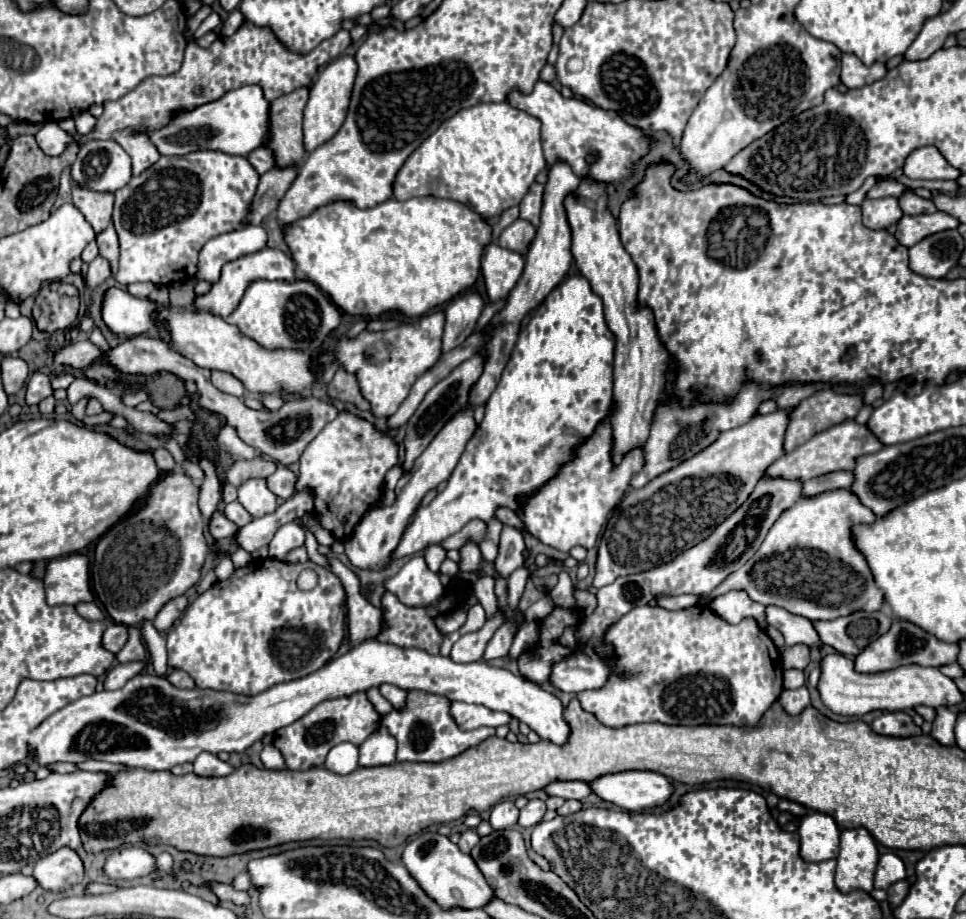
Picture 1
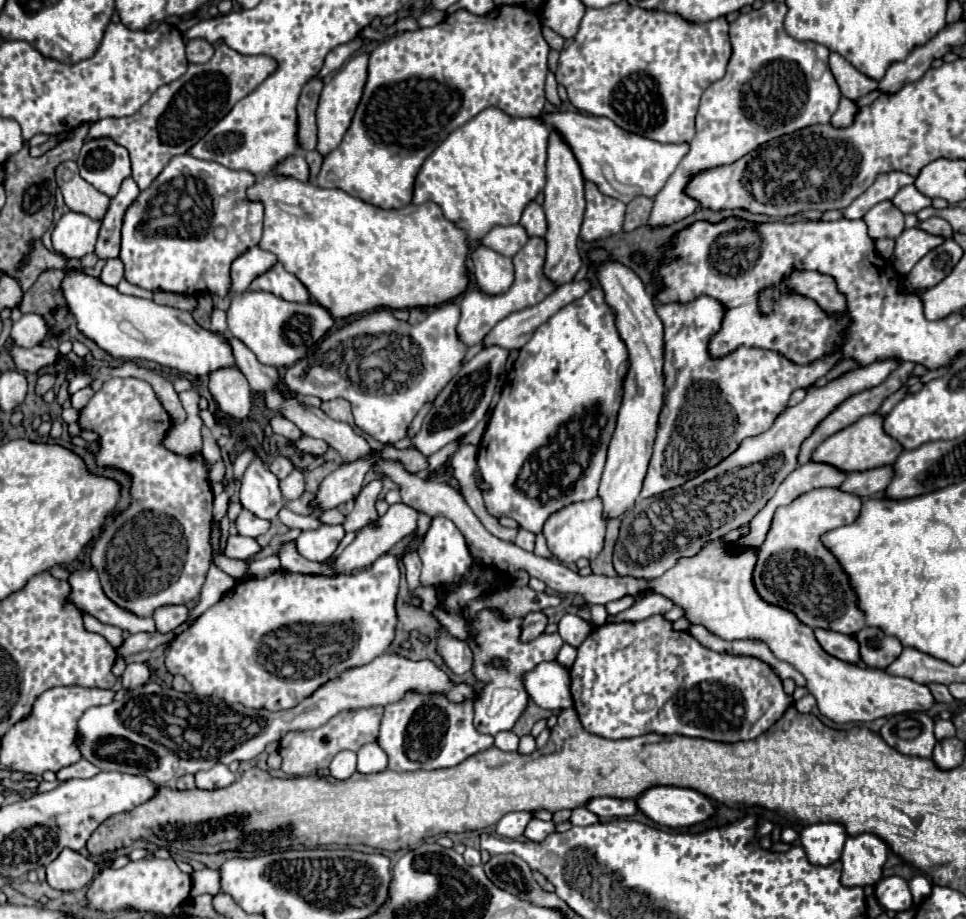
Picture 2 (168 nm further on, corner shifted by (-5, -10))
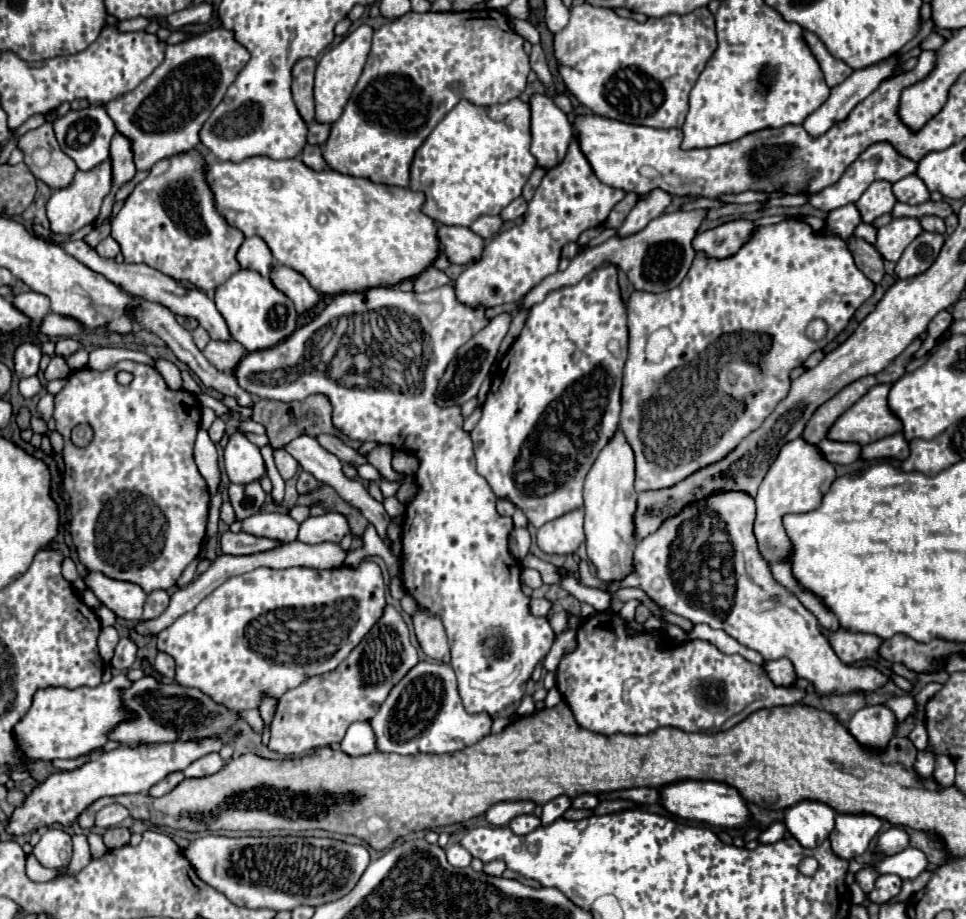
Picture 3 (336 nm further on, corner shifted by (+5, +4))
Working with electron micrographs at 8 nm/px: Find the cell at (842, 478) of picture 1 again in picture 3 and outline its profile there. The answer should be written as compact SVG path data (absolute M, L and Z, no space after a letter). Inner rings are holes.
M902 432L886 436L886 438L876 440L862 448L862 458L868 458L868 460L878 460L878 458L904 460L904 458L908 458L908 454L910 454L908 440L904 438Z

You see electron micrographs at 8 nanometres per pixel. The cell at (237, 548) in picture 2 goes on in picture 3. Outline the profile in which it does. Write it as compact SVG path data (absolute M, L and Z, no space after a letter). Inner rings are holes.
M224 534L220 536L220 548L224 554L232 556L250 556L250 554L260 554L266 550L272 550L280 546L282 542L270 540L270 538L258 538L252 534Z

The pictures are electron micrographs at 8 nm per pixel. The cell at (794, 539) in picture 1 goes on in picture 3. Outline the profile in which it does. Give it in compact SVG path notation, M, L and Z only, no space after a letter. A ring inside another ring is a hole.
M796 438L792 442L786 442L780 448L780 454L776 458L776 462L772 462L772 466L768 468L768 474L764 476L758 494L756 494L756 508L758 508L758 520L754 524L754 532L760 544L760 552L768 562L768 568L774 576L774 580L782 586L786 586L820 622L822 628L836 632L838 620L836 616L822 604L822 600L818 596L814 596L812 592L806 592L804 588L800 588L800 584L794 580L790 564L788 564L788 556L790 556L790 542L788 536L784 532L782 526L782 516L784 514L802 514L802 512L810 512L816 506L820 506L822 496L828 492L828 488L832 486L832 482L836 480L836 472L832 462L828 462L824 458L824 454L820 454L820 448L814 444L804 442L804 438Z

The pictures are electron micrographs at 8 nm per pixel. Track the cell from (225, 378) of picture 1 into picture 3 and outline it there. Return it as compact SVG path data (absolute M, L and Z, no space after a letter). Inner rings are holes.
M210 340L208 346L204 348L204 356L212 366L216 366L218 370L230 370L230 372L236 368L236 364L242 360L244 354L246 354L244 346L240 346L234 340L230 342Z

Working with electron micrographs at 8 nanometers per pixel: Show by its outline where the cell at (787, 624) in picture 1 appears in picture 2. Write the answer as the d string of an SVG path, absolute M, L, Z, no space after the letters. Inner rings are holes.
M816 628L814 636L818 640L818 644L822 646L824 652L828 652L830 656L850 662L850 664L858 664L860 656L858 656L858 644L852 636L840 634L840 632L830 632L830 630L822 630Z

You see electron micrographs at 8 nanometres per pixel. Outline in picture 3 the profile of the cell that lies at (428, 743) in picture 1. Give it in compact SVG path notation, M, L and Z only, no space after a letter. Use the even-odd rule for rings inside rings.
M418 662L388 694L378 714L370 720L380 752L396 754L446 754L464 750L490 732L488 714L468 714L458 696L456 674L450 664Z

